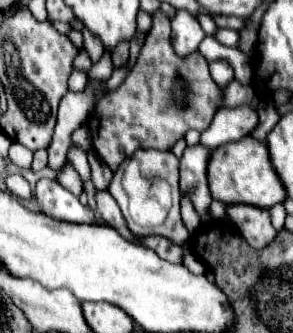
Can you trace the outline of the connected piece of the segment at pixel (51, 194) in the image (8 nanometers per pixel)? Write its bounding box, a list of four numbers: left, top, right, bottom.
[36,178,96,224]

